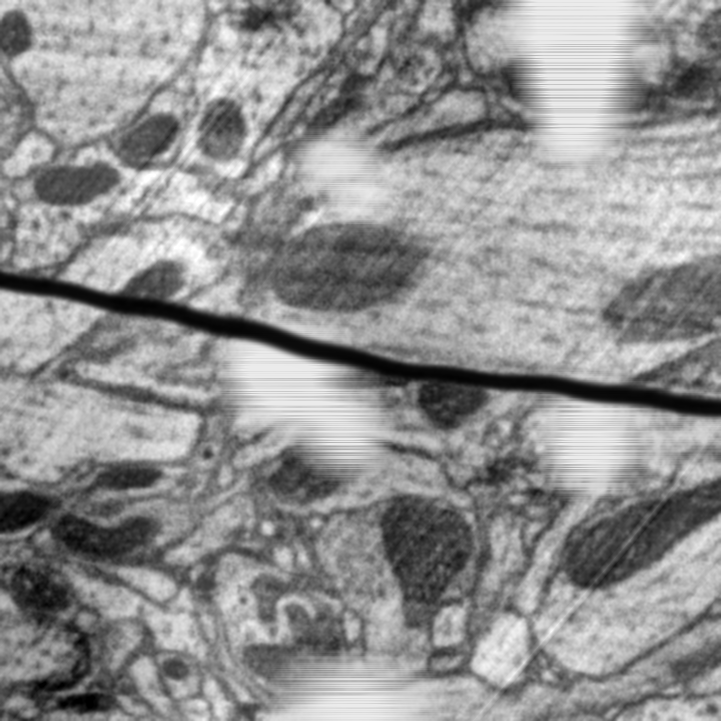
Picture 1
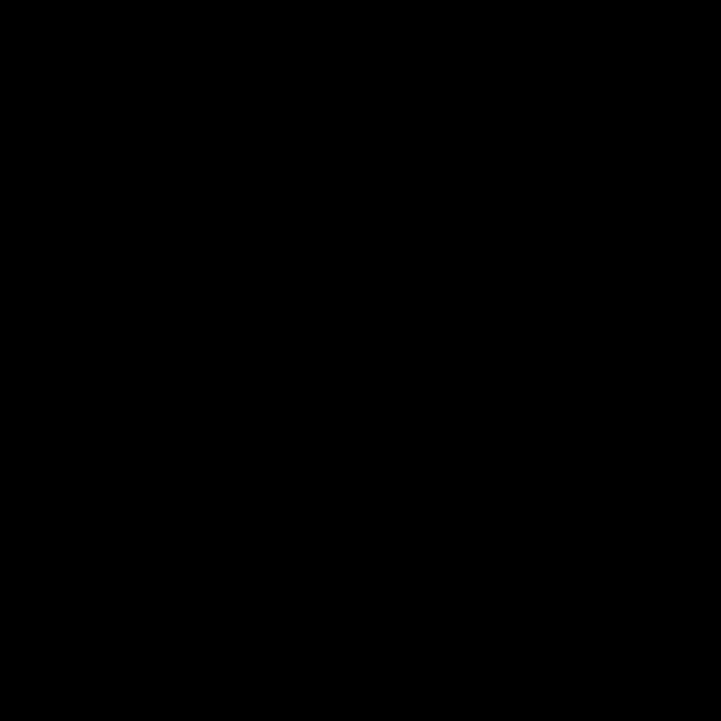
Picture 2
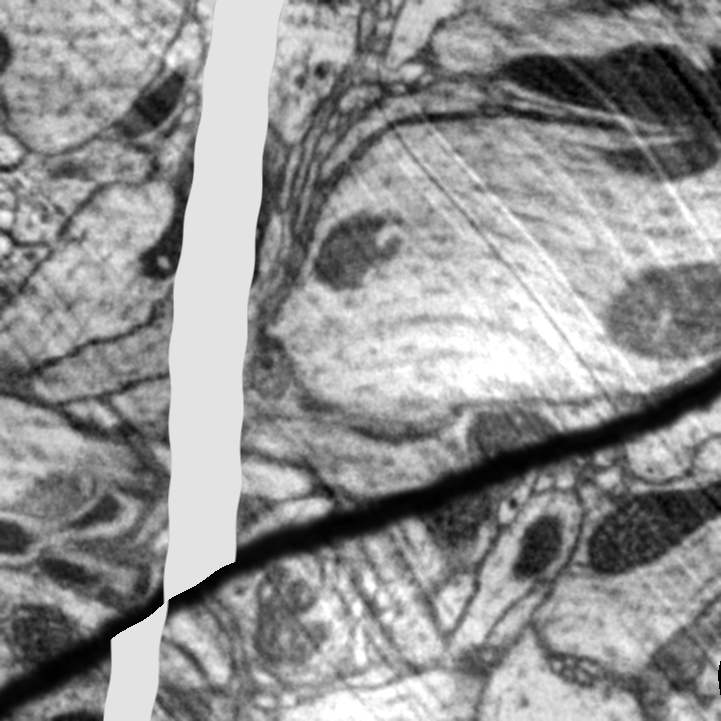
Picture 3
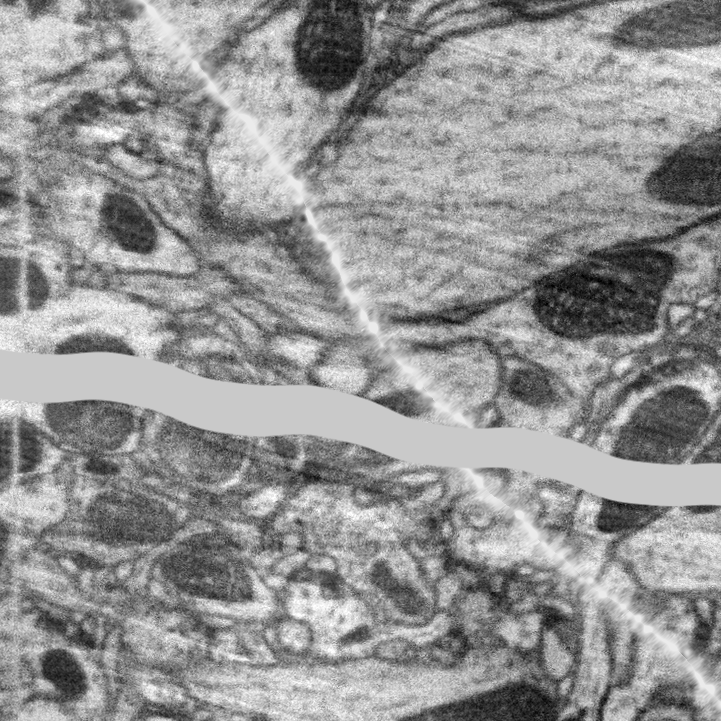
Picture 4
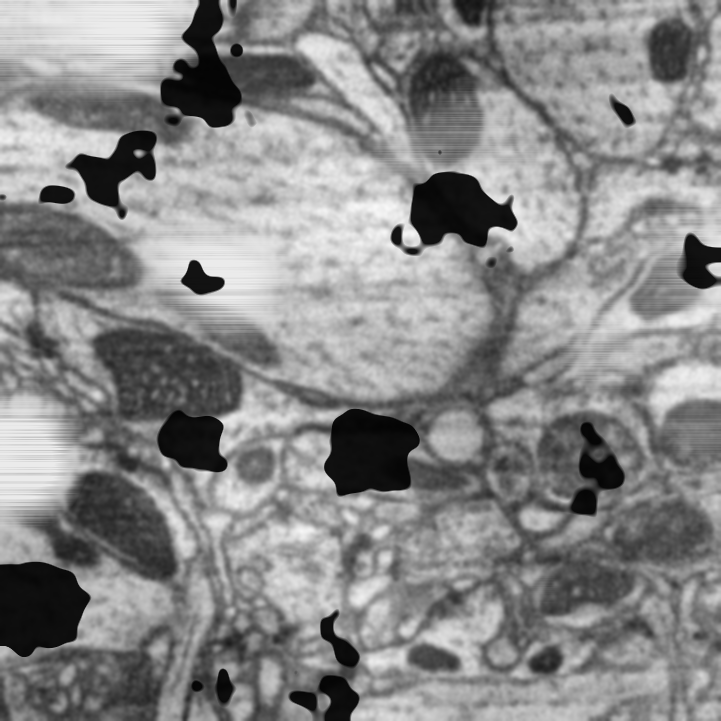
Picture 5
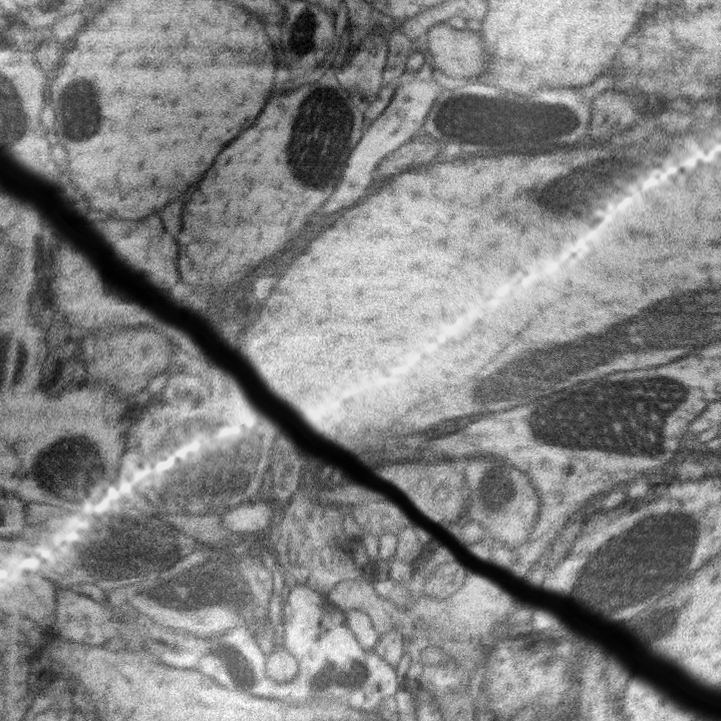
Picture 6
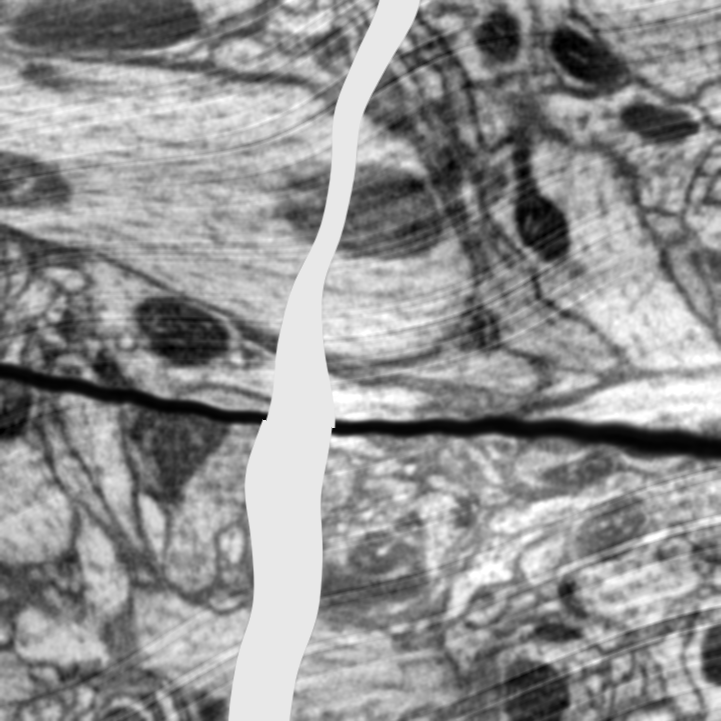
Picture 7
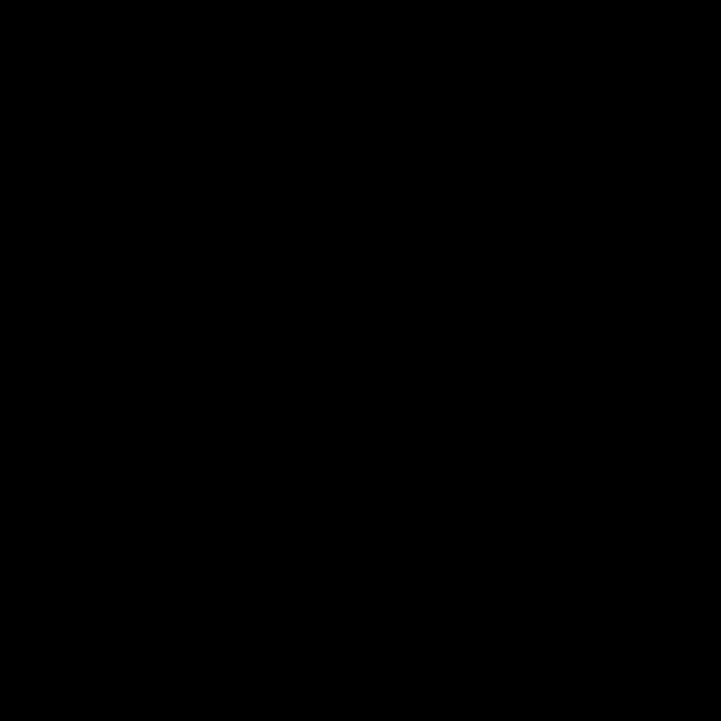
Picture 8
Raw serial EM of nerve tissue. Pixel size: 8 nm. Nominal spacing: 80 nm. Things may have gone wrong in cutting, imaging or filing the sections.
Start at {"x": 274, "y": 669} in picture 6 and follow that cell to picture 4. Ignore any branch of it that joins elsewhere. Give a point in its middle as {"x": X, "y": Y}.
{"x": 297, "y": 637}

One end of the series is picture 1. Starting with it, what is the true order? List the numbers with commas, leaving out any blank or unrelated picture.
1, 7, 3, 4, 5, 6

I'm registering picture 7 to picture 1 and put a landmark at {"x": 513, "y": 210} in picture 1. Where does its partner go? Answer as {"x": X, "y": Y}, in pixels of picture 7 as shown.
{"x": 160, "y": 133}

